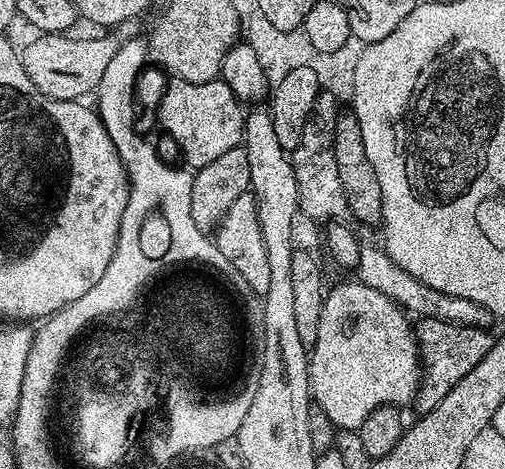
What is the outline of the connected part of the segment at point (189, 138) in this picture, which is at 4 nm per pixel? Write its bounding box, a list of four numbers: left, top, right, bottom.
[161,79,245,171]

